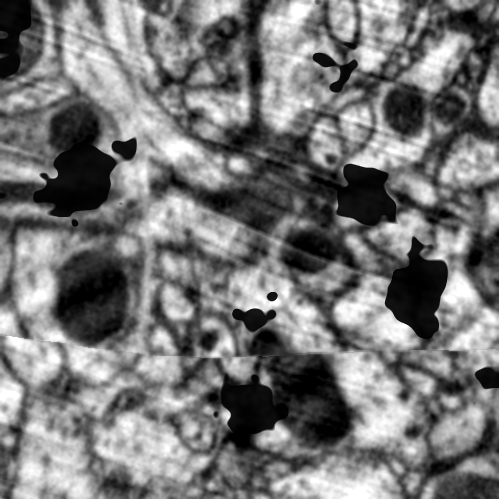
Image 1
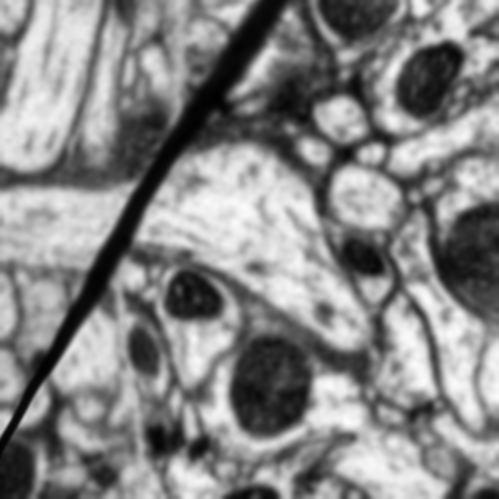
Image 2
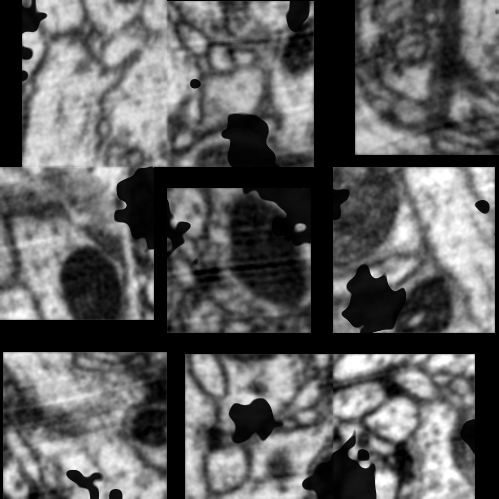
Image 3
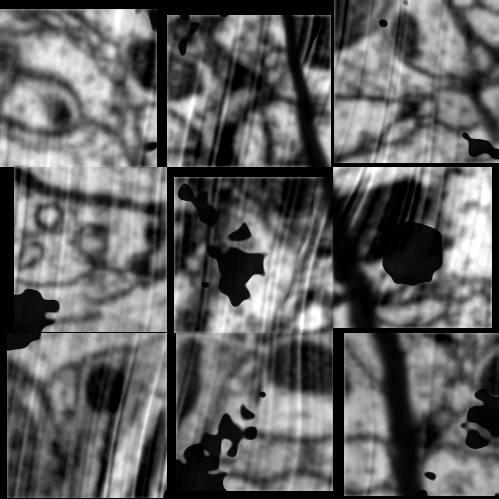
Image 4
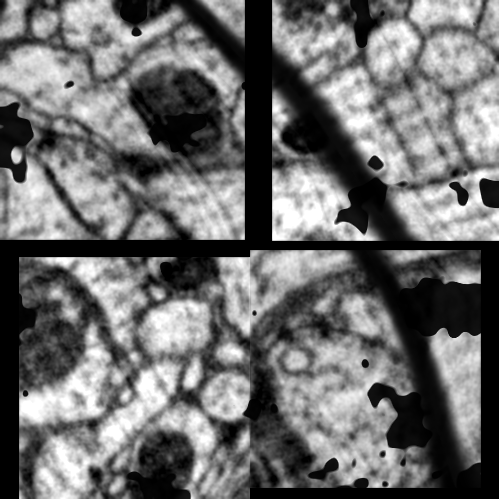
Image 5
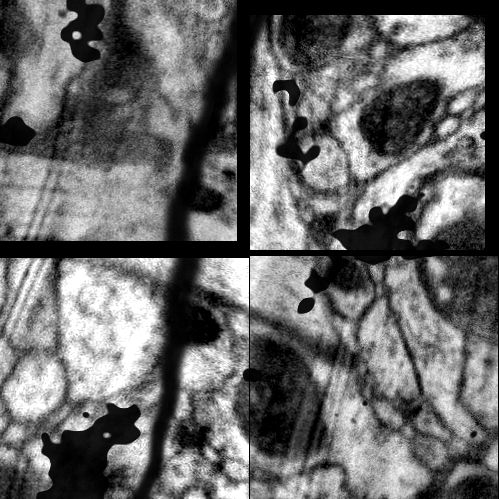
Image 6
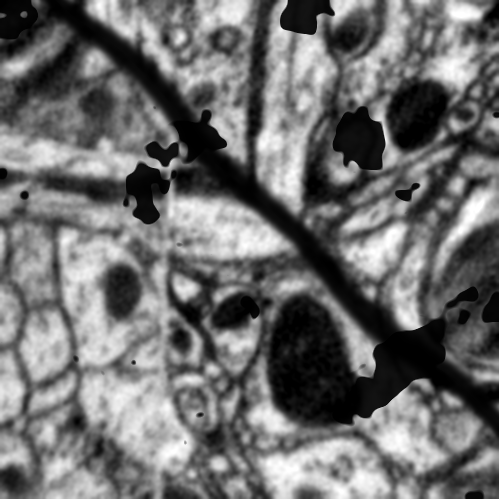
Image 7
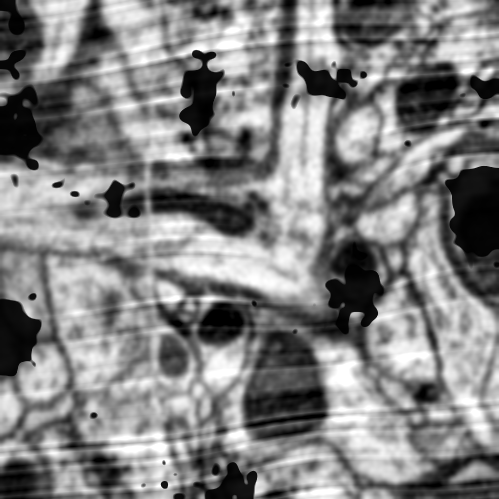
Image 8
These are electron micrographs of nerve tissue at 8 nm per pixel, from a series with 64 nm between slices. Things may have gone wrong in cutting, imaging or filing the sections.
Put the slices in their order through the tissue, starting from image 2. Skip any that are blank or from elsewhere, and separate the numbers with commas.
2, 5, 6, 8, 7, 4, 1, 3

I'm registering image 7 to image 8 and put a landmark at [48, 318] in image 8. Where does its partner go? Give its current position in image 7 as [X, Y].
[57, 293]

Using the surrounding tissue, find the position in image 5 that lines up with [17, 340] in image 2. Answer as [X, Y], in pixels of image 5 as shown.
[442, 95]

